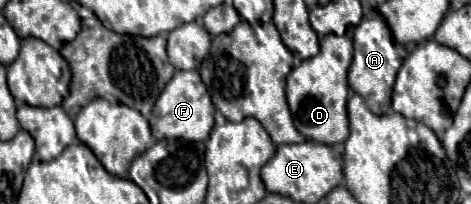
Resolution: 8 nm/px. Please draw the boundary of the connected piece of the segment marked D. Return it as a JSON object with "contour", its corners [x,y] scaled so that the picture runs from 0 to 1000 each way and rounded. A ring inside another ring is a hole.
{"contour":[[[692,167],[679,196],[679,255],[654,294],[641,294],[637,324],[620,333],[620,353],[611,363],[607,480],[620,539],[624,608],[650,676],[684,706],[713,706],[735,686],[739,667],[735,363],[743,304],[747,304],[747,196],[735,172]]]}

